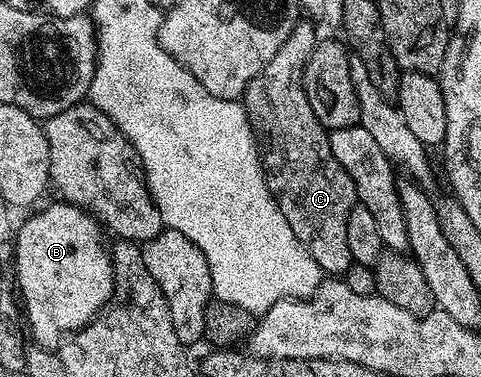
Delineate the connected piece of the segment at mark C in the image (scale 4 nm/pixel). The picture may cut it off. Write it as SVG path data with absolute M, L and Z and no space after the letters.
M306 22L296 24L295 29L287 33L281 50L277 50L277 54L273 54L273 58L265 65L259 76L249 82L249 86L241 97L241 103L247 109L247 119L252 125L257 126L261 133L263 143L261 159L273 198L280 204L286 221L304 244L304 248L312 254L321 272L328 277L339 278L344 275L342 272L353 268L353 261L349 254L349 241L345 238L345 221L349 218L349 210L356 204L357 197L353 178L349 178L349 174L345 174L337 158L333 158L328 129L323 128L321 122L317 122L317 114L313 114L313 106L309 106L309 98L303 89L303 71L309 54L317 43L313 26L315 24L307 23L309 24Z

